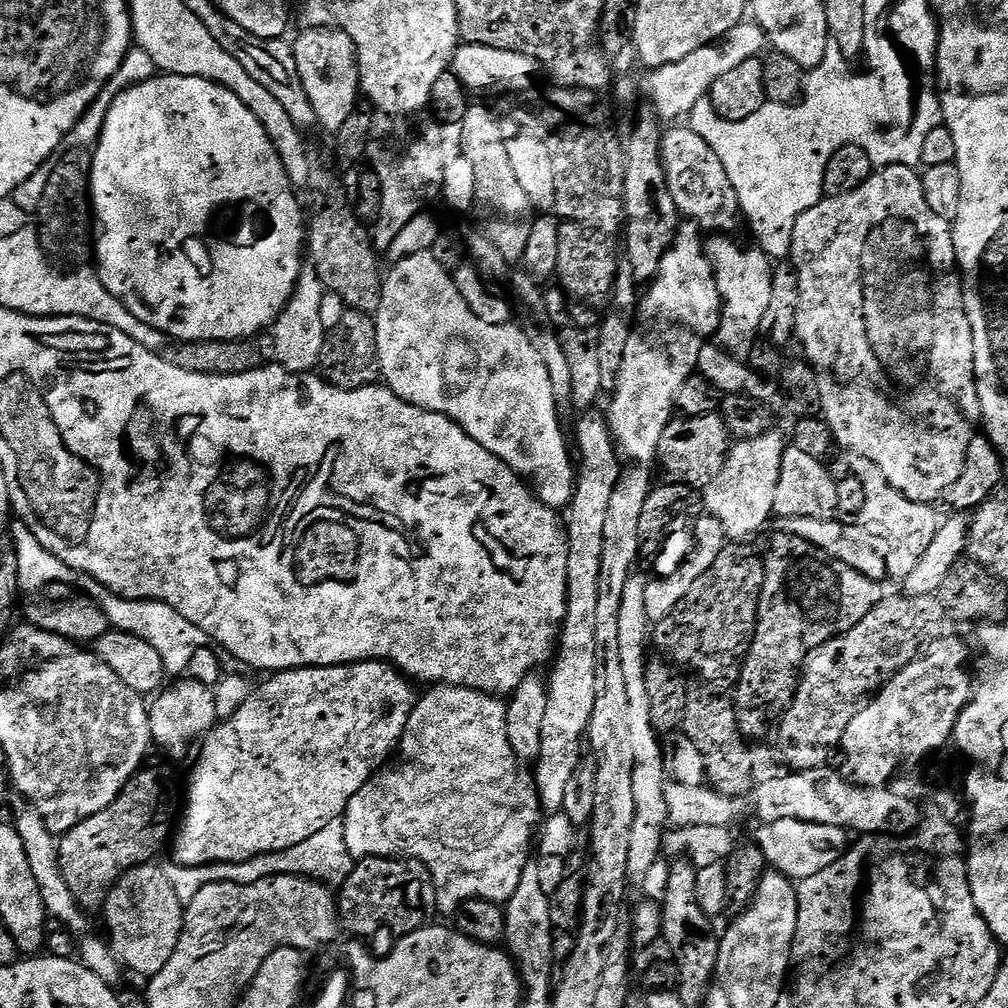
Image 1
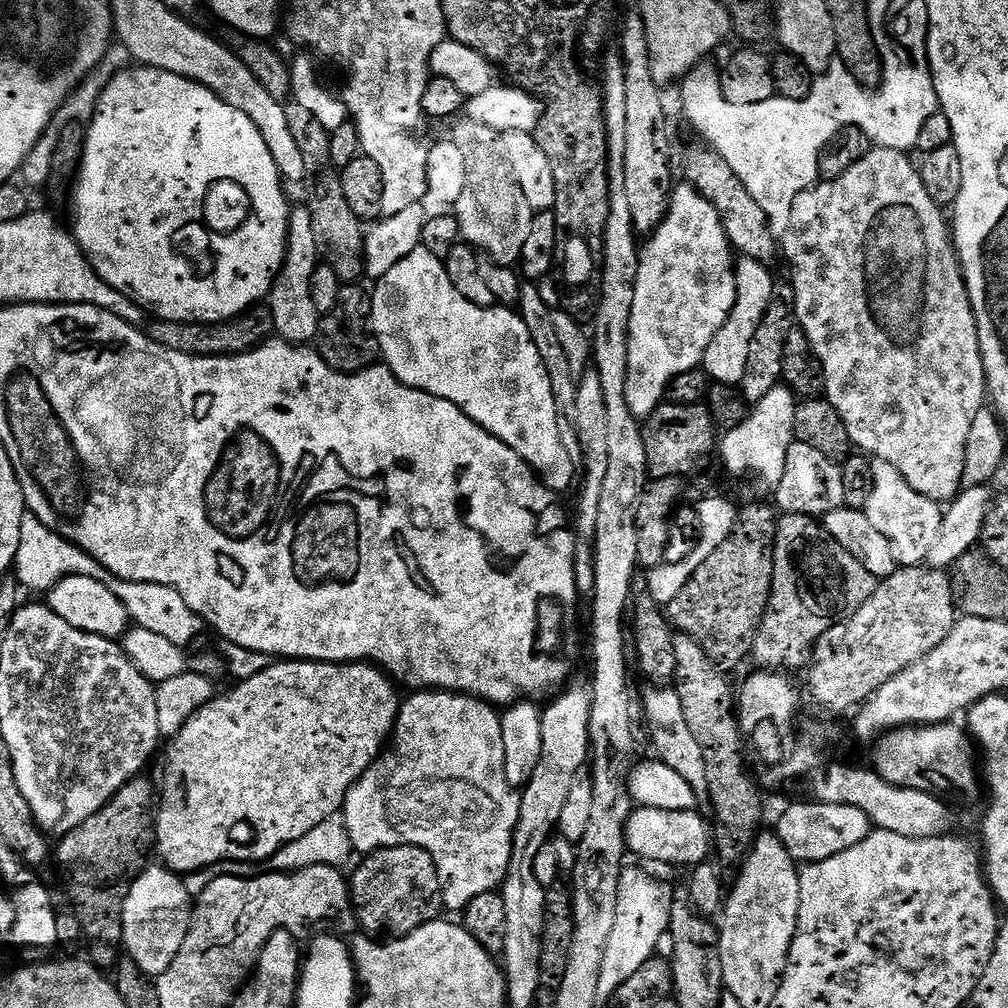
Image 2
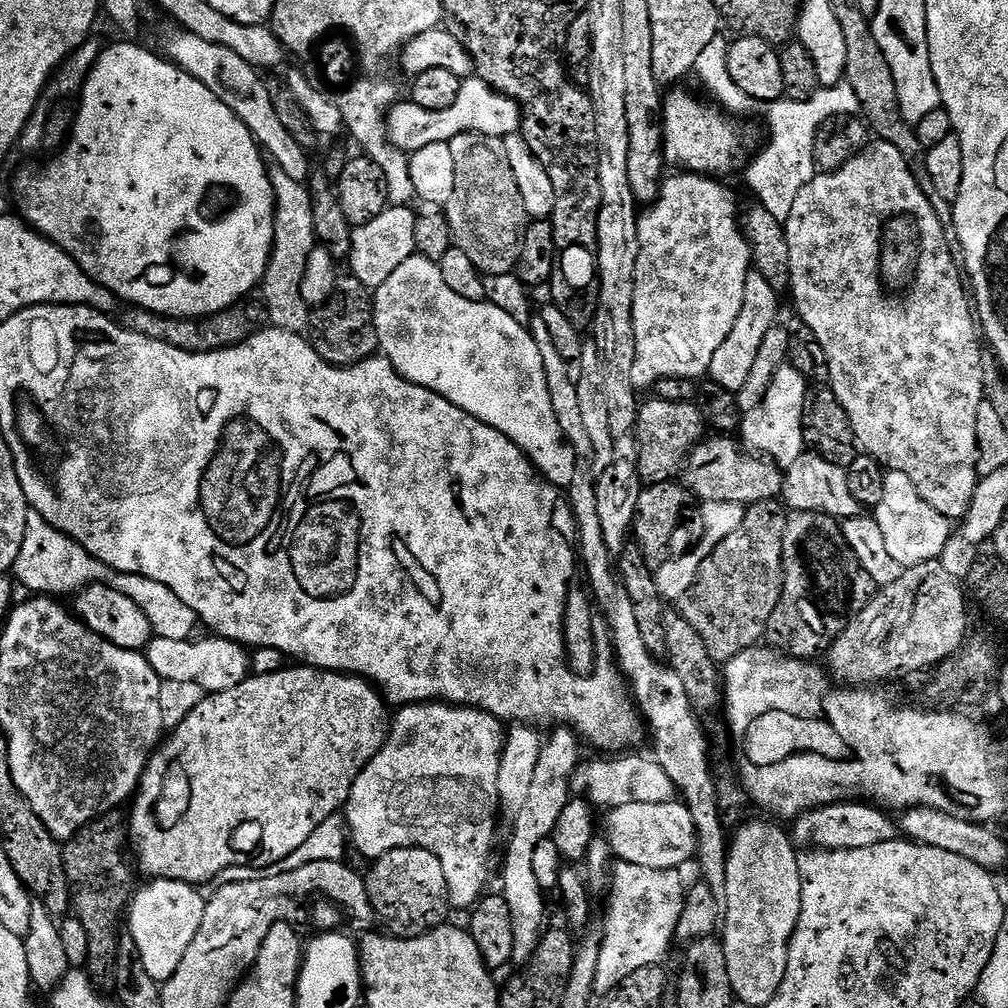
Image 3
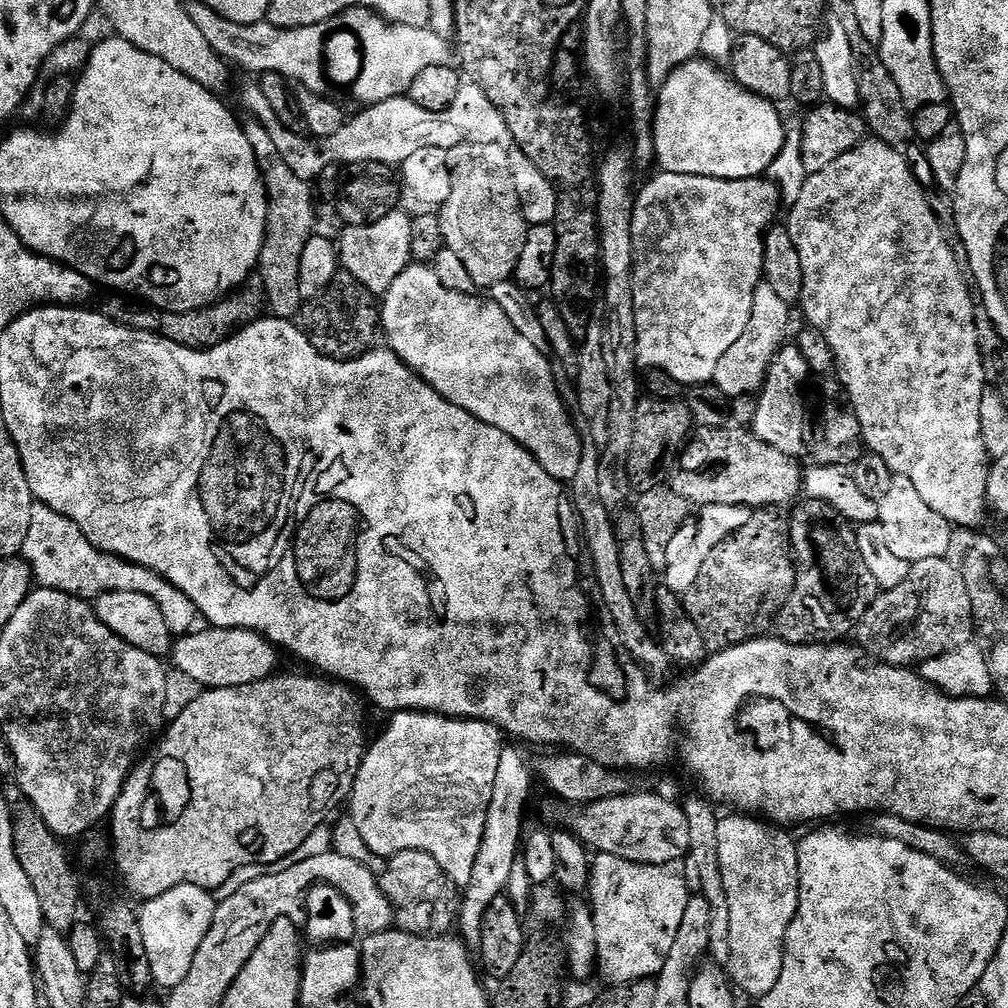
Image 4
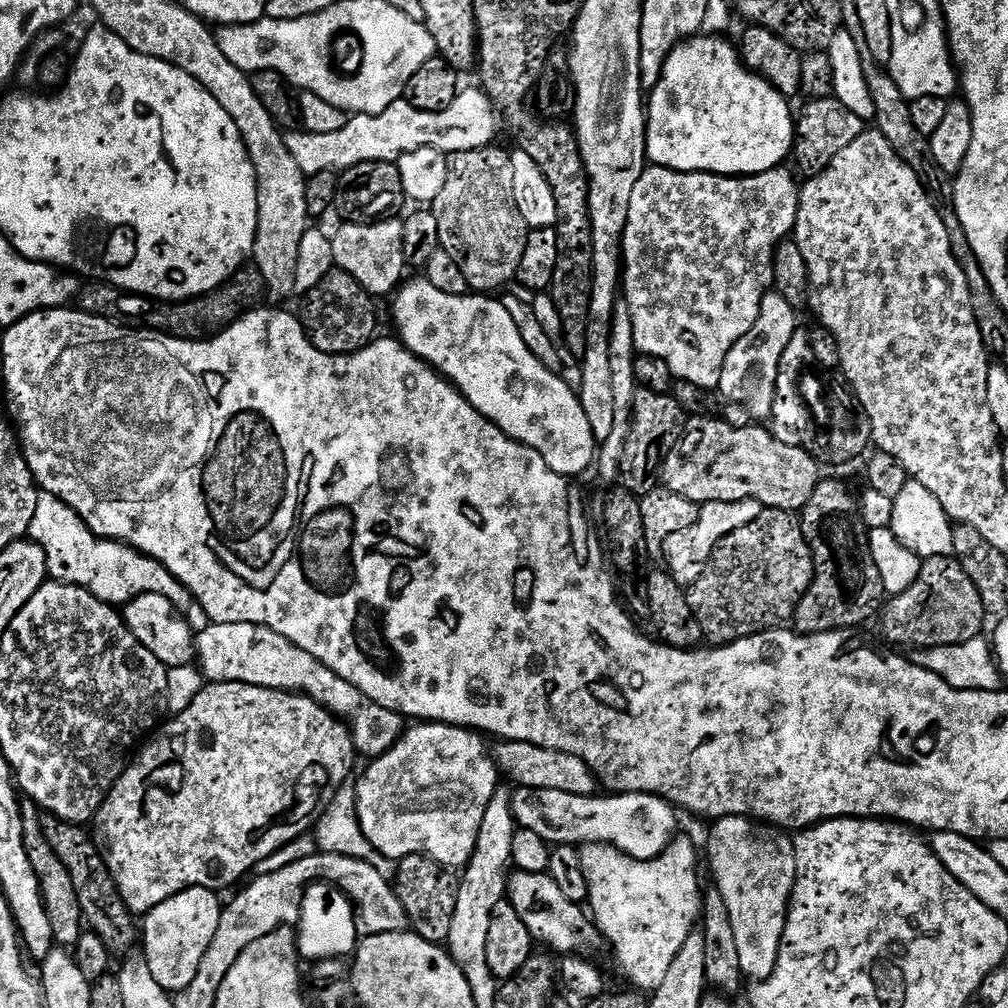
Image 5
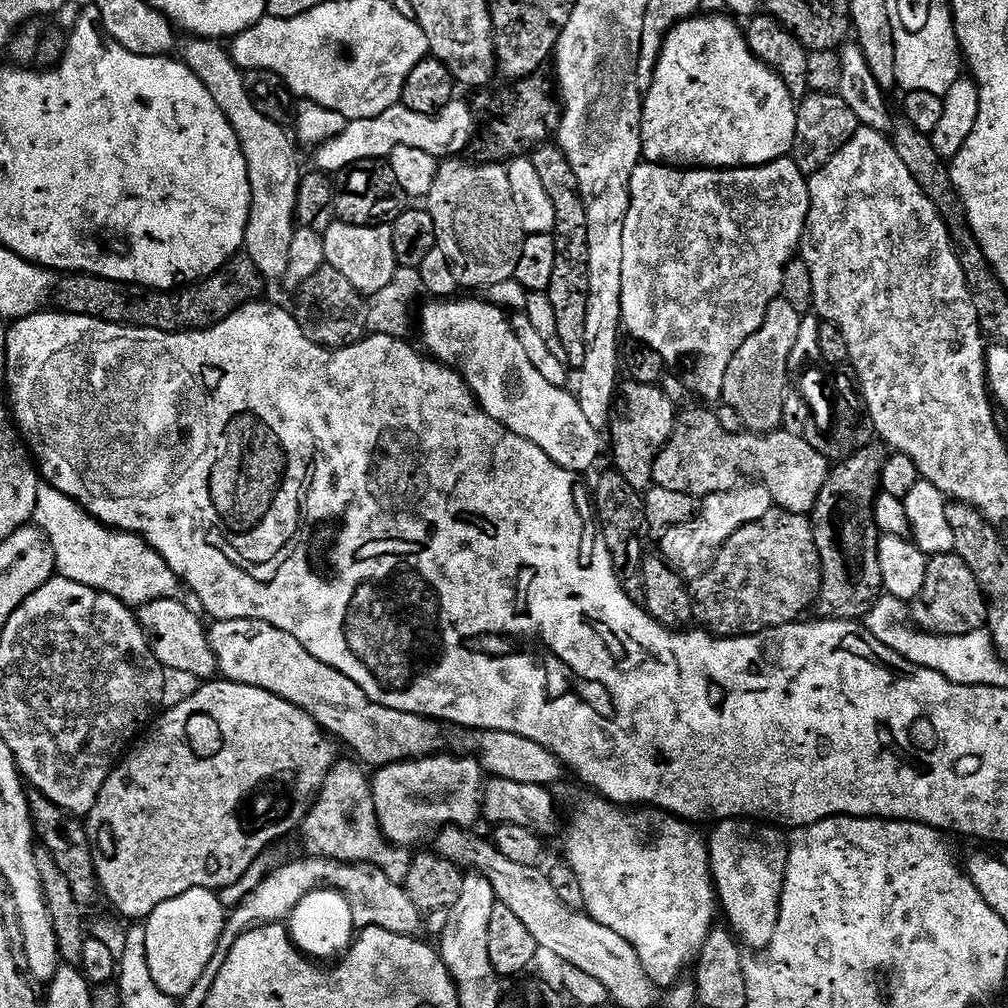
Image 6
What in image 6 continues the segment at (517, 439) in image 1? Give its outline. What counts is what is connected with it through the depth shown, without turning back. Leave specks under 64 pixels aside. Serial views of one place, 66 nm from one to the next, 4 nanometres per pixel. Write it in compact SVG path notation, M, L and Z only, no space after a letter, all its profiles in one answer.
M481 298L481 300L436 300L433 304L426 305L421 312L419 309L418 332L420 328L420 336L424 339L425 346L429 348L427 351L431 353L439 363L456 369L456 371L463 376L465 382L468 384L468 389L476 396L476 400L480 403L480 407L484 409L484 412L490 414L490 418L494 418L502 426L509 428L514 434L526 438L526 442L534 442L534 446L538 446L538 450L543 450L545 454L550 454L550 458L554 458L554 462L558 462L558 466L562 466L566 470L577 474L590 471L591 468L595 466L596 459L600 456L601 429L590 426L590 421L586 418L586 414L582 414L582 406L580 405L579 399L577 399L573 393L571 396L571 394L568 393L569 389L567 387L559 388L558 386L554 386L550 382L546 382L546 378L542 378L542 374L538 374L534 362L530 362L529 356L526 355L526 349L522 346L522 342L518 342L518 338L512 332L511 319L509 319L507 315L504 317L504 315L506 315L506 312L503 307L497 306L484 298Z

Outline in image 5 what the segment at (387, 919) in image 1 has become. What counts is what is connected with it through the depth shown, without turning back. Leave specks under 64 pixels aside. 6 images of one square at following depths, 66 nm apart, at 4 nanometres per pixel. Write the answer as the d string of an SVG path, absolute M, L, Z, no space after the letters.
M406 856L399 861L394 887L416 935L433 942L447 941L450 918L454 918L457 877L429 856Z

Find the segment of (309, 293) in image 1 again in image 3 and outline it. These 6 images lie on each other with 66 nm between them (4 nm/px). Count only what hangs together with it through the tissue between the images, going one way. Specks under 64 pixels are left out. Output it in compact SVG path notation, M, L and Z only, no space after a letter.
M269 167L268 177L272 183L272 193L276 195L276 217L272 252L268 256L262 281L262 307L271 327L304 334L310 328L310 309L302 298L302 274L306 274L306 258L310 258L310 254L318 247L312 193L307 187L304 189L305 185L301 181L290 178L290 174L278 167Z

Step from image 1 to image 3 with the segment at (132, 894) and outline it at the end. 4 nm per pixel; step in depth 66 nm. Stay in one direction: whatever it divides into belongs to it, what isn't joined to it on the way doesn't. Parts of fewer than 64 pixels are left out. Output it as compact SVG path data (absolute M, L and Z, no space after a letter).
M158 880L148 882L144 889L137 891L126 912L126 928L138 944L143 965L152 979L163 982L169 980L182 966L190 942L198 934L203 923L205 897L200 897L193 885L181 880Z

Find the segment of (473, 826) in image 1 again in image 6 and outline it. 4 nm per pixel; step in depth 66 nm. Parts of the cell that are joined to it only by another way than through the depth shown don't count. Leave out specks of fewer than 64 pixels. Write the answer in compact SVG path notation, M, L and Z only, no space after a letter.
M429 754L414 760L401 760L398 764L386 764L375 769L376 777L373 775L370 780L372 798L380 828L389 844L413 846L412 844L422 843L428 835L431 837L441 828L455 826L471 829L472 823L476 819L478 821L481 819L486 773L481 768L479 760L468 754L463 754L464 756L440 755Z

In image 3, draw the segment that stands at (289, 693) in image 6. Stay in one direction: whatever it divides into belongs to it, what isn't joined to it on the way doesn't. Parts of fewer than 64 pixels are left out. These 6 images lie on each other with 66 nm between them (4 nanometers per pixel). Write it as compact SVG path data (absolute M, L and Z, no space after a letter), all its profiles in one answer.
M208 634L205 640L195 640L175 640L156 636L148 641L146 655L150 666L160 675L161 681L194 682L205 693L211 694L230 690L248 679L250 652L245 645L219 634Z

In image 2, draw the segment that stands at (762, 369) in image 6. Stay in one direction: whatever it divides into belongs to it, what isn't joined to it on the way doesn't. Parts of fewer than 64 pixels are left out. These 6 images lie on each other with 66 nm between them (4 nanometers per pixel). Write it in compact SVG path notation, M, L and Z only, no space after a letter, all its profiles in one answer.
M741 259L735 265L734 271L736 274L734 310L728 321L722 326L722 330L716 335L714 342L705 350L702 368L709 381L740 386L747 370L750 344L754 341L755 334L758 333L758 328L764 320L764 315L774 299L774 285L772 286L769 269L765 265L759 264L757 260Z

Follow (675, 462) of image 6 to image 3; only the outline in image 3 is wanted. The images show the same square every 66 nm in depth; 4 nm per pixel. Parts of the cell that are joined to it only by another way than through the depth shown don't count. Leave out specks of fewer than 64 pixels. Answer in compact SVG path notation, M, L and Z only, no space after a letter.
M712 434L700 441L693 449L682 469L682 483L693 497L700 500L709 500L712 506L727 506L738 504L751 506L763 500L775 500L784 491L784 472L767 458L757 458L749 454L731 435Z

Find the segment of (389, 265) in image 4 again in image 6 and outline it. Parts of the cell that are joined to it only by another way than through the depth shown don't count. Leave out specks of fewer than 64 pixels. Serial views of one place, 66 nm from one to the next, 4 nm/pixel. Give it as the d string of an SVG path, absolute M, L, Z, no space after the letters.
M337 220L331 223L322 234L325 263L329 267L340 270L365 296L371 296L382 290L393 278L398 267L391 227L389 225L356 227Z

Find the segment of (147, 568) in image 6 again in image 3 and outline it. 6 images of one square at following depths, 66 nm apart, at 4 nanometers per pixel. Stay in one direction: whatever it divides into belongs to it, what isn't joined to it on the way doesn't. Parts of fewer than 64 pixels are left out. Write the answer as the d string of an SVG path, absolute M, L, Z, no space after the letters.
M32 514L28 517L26 534L22 542L22 550L14 565L15 579L25 584L32 594L58 594L56 592L79 593L89 584L105 584L108 588L126 594L150 618L152 630L156 636L186 640L193 635L198 617L174 590L170 590L162 582L148 580L144 576L131 576L129 572L116 572L115 569L94 558L71 536L62 534L54 526L50 526L42 517Z

